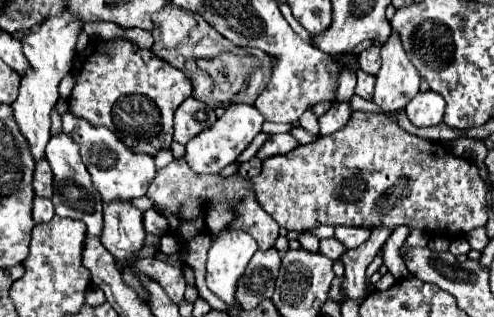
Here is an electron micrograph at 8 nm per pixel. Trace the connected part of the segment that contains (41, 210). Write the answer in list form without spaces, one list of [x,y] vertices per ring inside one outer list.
[[[35,197],[35,201],[33,201],[33,219],[35,219],[35,223],[49,223],[53,219],[53,215],[55,215],[55,211],[53,211],[51,199]]]

